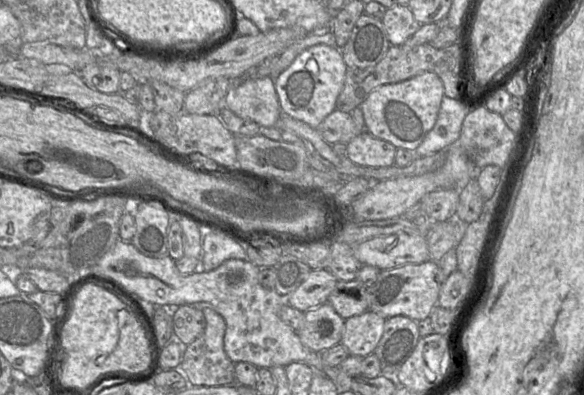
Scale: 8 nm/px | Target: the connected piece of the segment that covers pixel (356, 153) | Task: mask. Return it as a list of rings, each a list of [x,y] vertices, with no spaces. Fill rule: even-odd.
[[[364,130],[347,143],[347,157],[361,166],[389,167],[394,165],[397,148]]]

